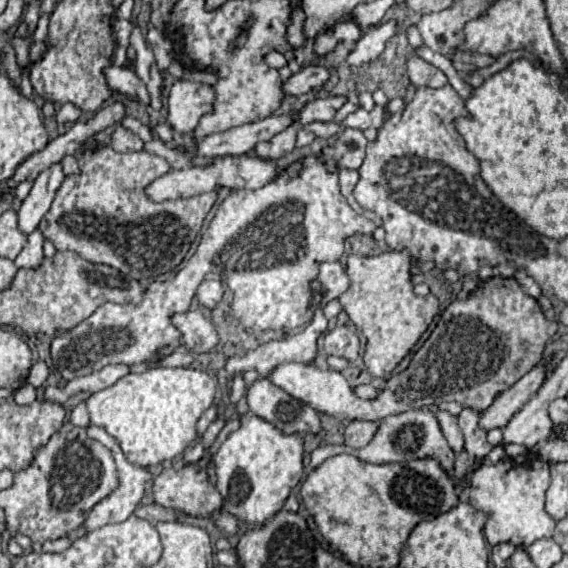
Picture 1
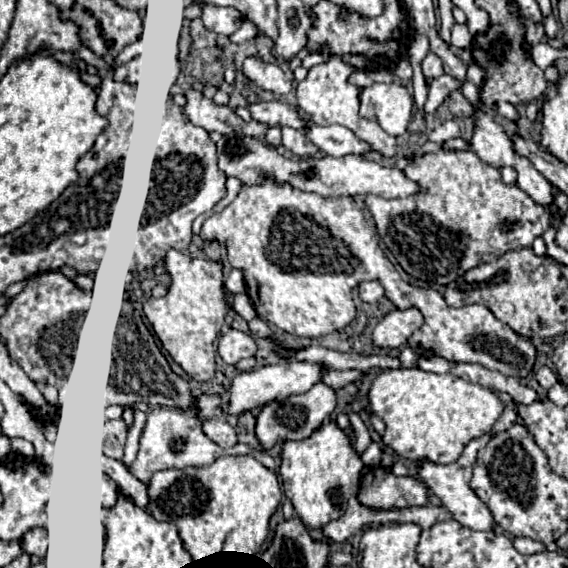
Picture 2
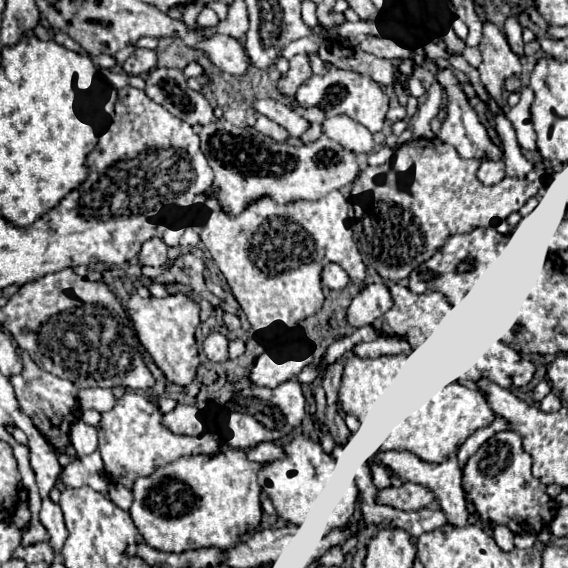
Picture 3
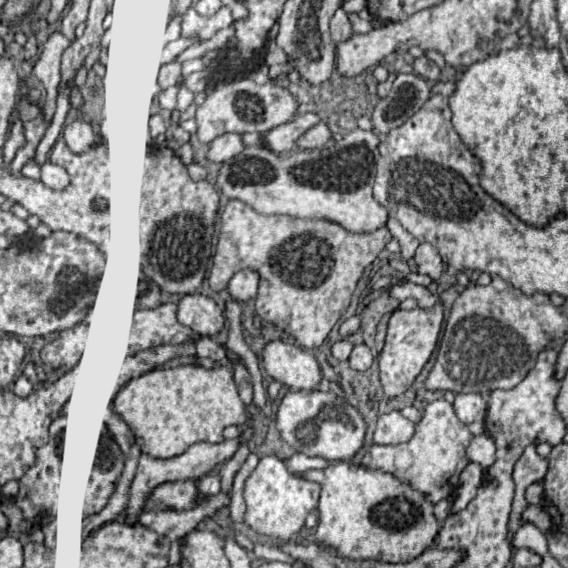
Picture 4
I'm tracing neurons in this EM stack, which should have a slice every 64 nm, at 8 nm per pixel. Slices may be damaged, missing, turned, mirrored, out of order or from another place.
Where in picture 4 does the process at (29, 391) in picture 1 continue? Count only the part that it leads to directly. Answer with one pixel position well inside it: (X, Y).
(22, 387)

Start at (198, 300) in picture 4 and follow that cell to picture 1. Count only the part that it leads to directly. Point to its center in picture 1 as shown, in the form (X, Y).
(198, 334)

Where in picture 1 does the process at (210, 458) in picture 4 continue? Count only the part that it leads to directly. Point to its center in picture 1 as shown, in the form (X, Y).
(118, 506)

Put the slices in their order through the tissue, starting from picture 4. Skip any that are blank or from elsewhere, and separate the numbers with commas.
4, 3, 2, 1

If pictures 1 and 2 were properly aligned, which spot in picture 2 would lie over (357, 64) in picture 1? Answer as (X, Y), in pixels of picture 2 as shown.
(229, 66)

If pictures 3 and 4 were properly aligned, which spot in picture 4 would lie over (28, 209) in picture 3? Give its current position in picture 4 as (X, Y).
(537, 215)

